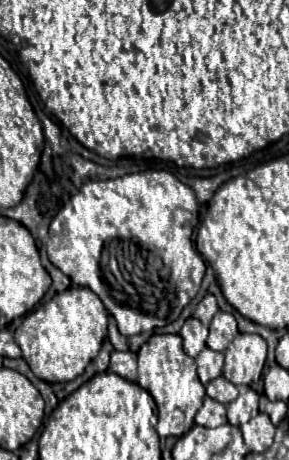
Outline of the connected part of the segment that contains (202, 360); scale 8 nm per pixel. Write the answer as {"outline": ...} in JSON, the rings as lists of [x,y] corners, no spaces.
{"outline":[[[204,347],[194,361],[198,365],[198,377],[204,385],[222,375],[222,369],[224,369],[224,355],[222,353],[216,353],[216,351]]]}

